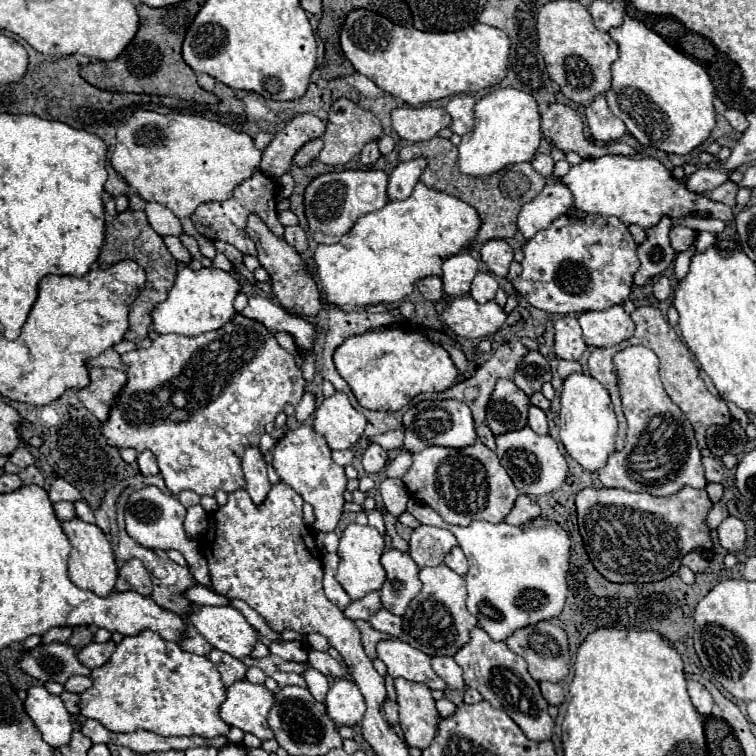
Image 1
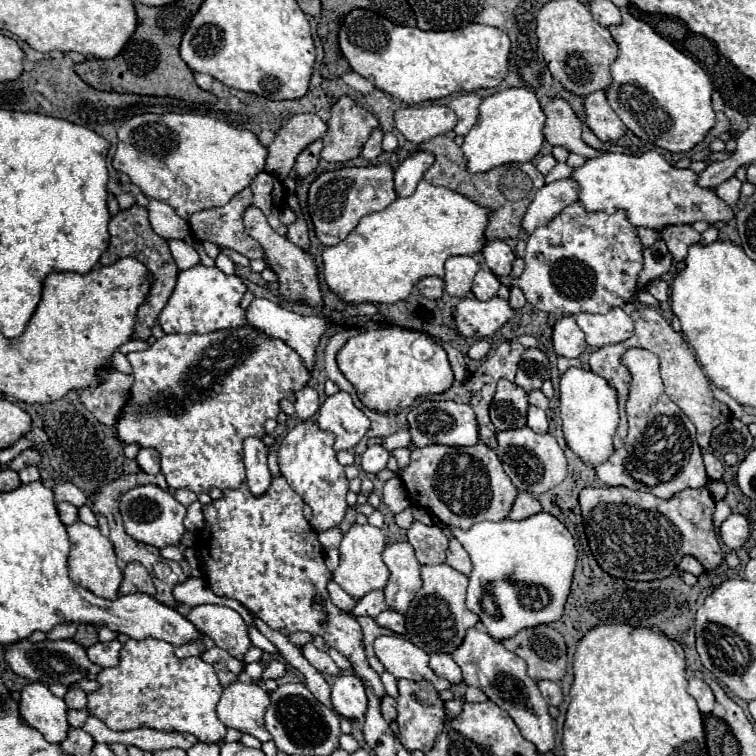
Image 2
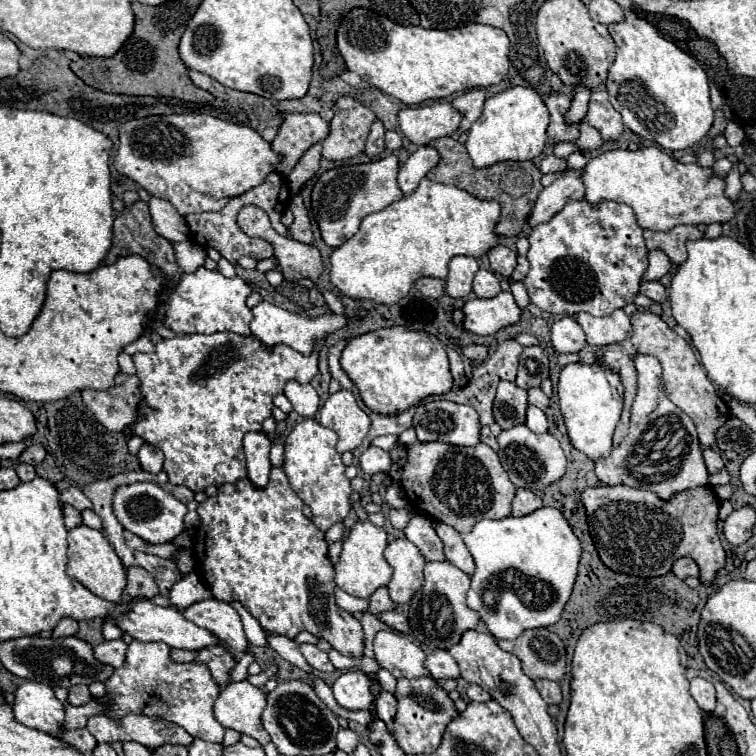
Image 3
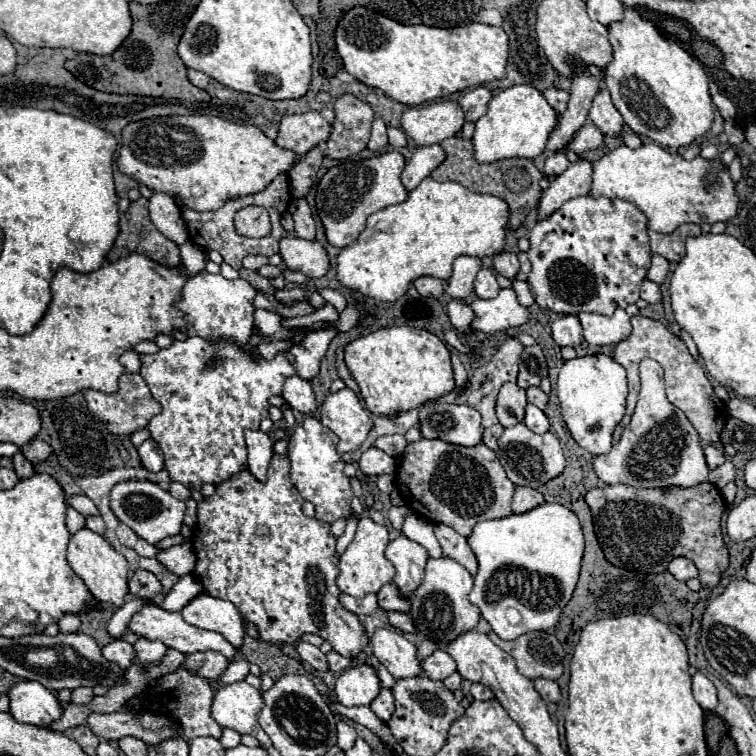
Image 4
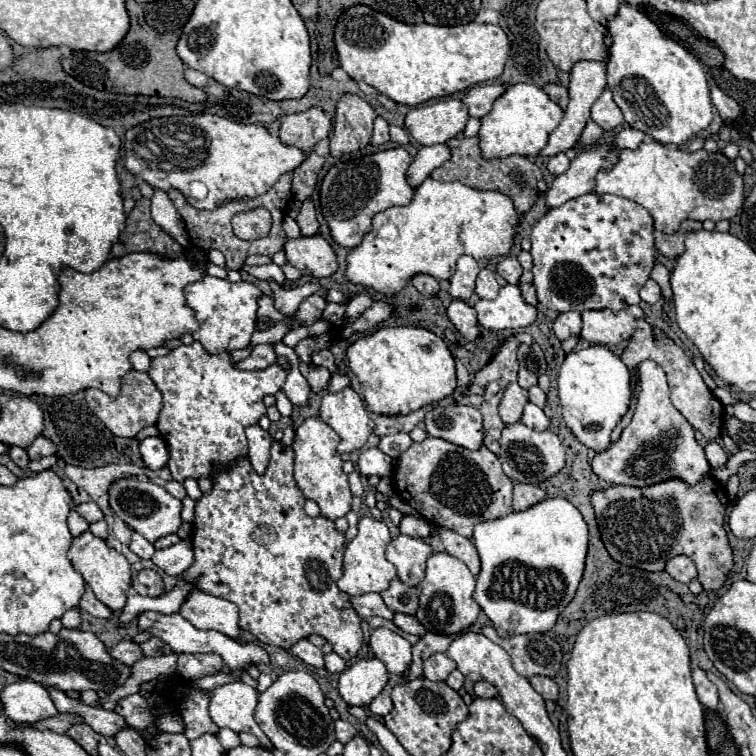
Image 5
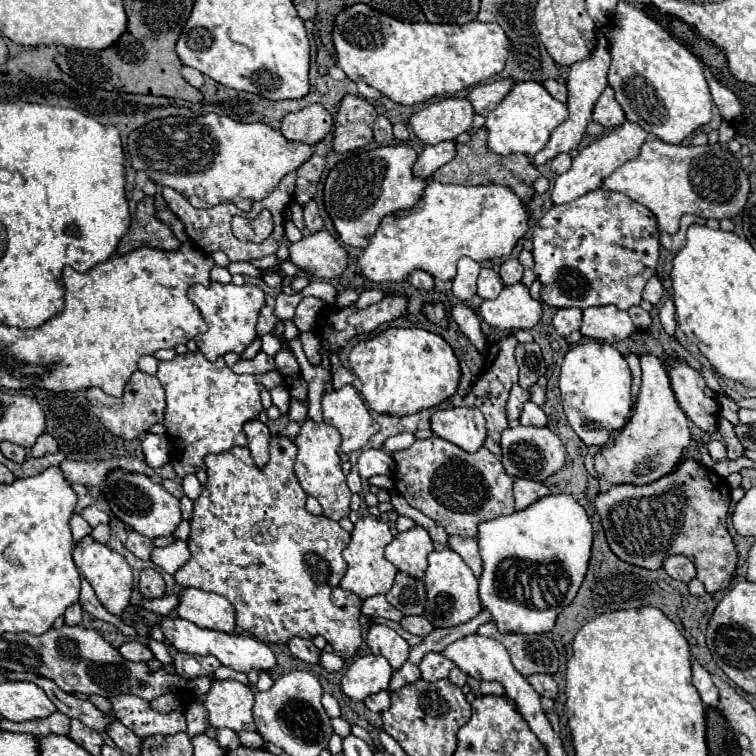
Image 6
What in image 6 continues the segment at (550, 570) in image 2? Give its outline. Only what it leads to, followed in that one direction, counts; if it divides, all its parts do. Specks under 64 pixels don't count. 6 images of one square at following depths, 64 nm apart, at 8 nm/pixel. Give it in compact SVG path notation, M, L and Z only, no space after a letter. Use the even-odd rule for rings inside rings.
M550 494L510 516L500 516L480 524L478 546L484 570L480 574L478 596L502 634L542 634L554 628L558 614L574 600L590 560L594 530L586 510L570 494Z

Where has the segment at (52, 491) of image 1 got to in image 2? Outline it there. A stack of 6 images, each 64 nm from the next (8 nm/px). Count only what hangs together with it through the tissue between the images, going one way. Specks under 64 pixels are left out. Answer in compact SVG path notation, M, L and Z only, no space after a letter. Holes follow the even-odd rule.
M62 482L54 488L54 500L56 502L70 502L74 506L84 506L88 502L88 498L84 496L84 492L80 492L80 488L76 488L70 482Z

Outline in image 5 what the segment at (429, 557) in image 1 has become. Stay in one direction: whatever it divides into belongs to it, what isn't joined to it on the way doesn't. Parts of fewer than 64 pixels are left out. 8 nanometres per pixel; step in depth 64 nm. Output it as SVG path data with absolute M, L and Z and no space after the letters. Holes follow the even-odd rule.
M404 516L400 522L400 532L406 536L412 536L412 538L420 538L426 544L432 542L432 526L424 518Z

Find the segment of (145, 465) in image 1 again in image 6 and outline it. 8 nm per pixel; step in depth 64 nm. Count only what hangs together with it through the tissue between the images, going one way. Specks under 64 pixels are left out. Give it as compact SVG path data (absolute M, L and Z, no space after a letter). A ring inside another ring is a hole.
M146 434L142 440L142 452L150 468L160 468L172 460L172 444L166 434Z

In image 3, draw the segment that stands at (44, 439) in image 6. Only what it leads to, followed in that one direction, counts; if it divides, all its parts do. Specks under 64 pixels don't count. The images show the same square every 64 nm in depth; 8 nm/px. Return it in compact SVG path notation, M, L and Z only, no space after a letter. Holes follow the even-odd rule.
M30 444L22 454L20 454L20 458L18 458L18 462L26 462L26 464L32 464L32 466L38 466L42 460L46 458L46 450L42 448L42 446L38 446L38 444Z

